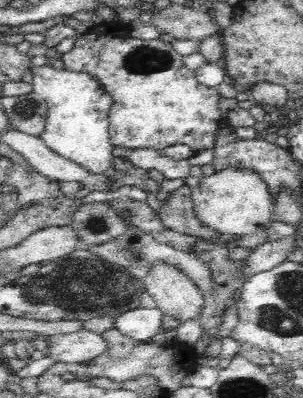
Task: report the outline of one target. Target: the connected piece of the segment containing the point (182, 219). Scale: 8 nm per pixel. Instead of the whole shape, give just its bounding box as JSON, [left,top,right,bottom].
[158,184,218,241]

